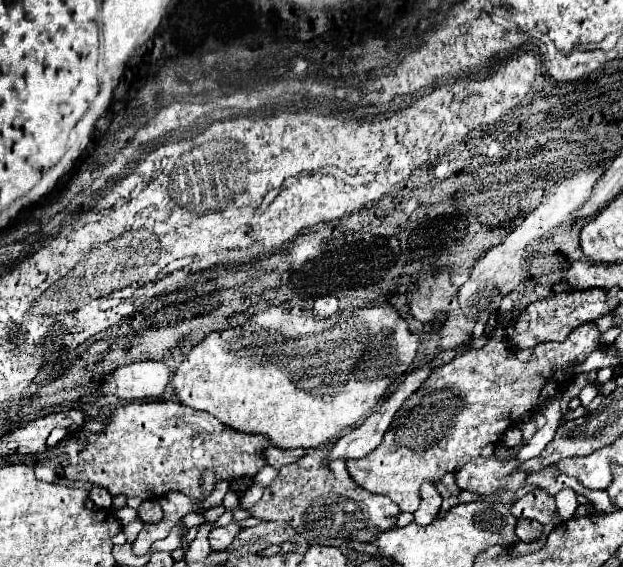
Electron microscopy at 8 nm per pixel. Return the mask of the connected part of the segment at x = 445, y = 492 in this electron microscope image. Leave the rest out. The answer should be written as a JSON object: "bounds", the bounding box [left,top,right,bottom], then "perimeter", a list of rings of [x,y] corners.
{"bounds":[437,474,461,498],"perimeter":[[[447,474],[445,478],[441,478],[441,484],[437,484],[437,490],[443,498],[451,498],[451,496],[459,496],[461,490],[459,486],[455,484],[455,476],[453,474]]]}

